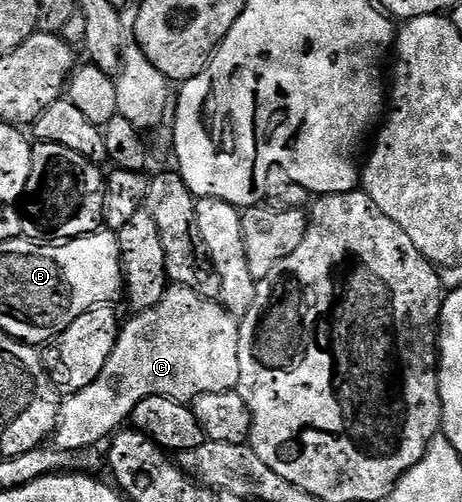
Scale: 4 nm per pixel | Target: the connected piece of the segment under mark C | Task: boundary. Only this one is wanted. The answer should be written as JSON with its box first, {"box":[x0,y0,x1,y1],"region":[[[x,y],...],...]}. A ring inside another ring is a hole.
{"box":[53,285,239,450],"region":[[[172,285],[152,310],[141,310],[131,317],[135,318],[122,323],[119,339],[105,368],[101,368],[101,376],[89,388],[62,399],[53,433],[53,444],[58,450],[98,447],[98,442],[110,439],[130,419],[133,408],[149,396],[165,396],[190,404],[202,394],[238,387],[239,322],[218,301]]]}

